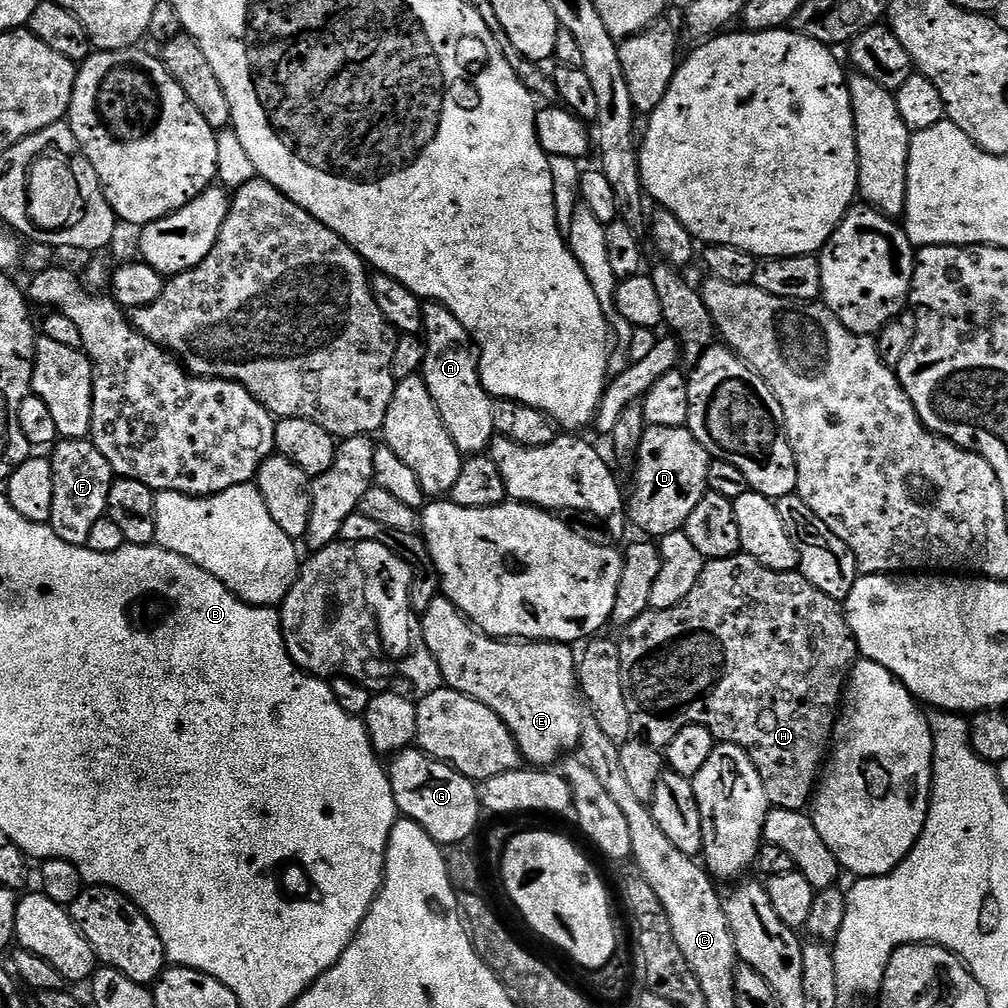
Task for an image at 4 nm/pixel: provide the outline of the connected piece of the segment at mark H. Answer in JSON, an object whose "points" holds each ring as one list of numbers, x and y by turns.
{"points":[[737,554,730,558,707,561,701,570,697,584,690,590,690,594,682,599,682,602,678,602,672,609,643,612,623,629,621,636,624,637,619,637,618,643,622,654,622,679,626,706,630,706,632,731,639,739,663,750,668,747,674,734,678,734,678,730,695,724,706,726,717,742,736,744,747,752,750,762,754,762,762,778,762,786,766,790,766,798,772,808,804,810,809,807,814,796,814,789,818,784,818,777,822,772,822,765,830,752,832,729,836,726,848,676,852,673,852,668,858,659,856,639,848,625,848,618,844,615,841,601,822,594,822,590,818,590,818,586,808,581,799,570,775,572,759,564,750,555]]}

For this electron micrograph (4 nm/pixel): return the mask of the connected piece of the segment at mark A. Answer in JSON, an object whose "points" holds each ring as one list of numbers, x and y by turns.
{"points":[[435,302,424,304,424,332,422,375,446,430,450,430,450,438,454,438,454,446,458,446,465,457,487,453,496,436,490,414,493,397,480,381,480,365,472,337,445,304]]}

